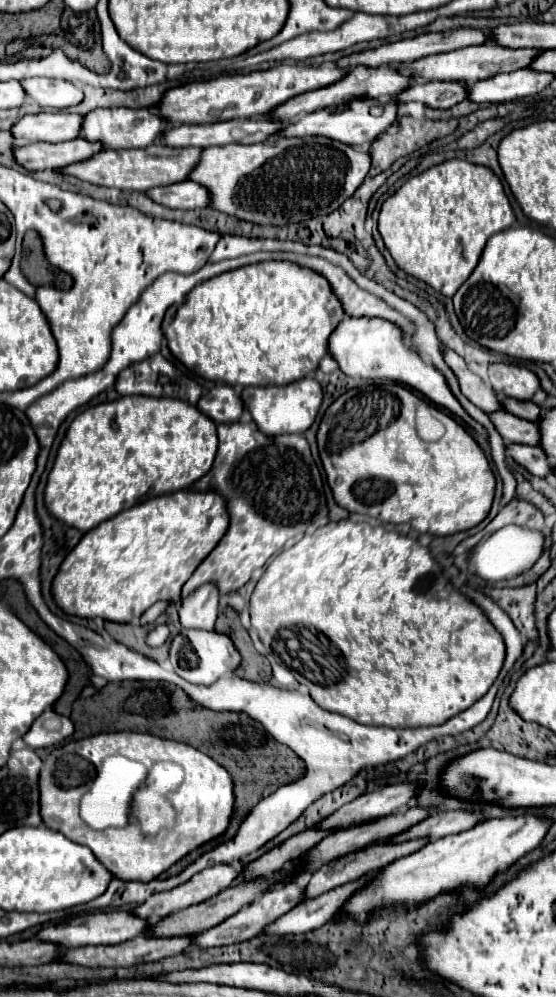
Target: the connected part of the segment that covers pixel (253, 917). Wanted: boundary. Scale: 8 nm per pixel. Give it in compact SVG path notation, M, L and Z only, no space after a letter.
M286 884L282 888L274 888L266 894L262 894L262 898L258 898L258 902L252 902L252 906L246 906L246 910L240 910L238 914L226 918L226 922L220 922L218 926L204 930L200 934L196 934L198 942L190 948L212 948L212 946L226 946L226 944L234 944L234 942L244 942L248 938L254 938L256 934L260 934L260 930L274 922L276 918L280 918L282 914L290 912L298 902L302 902L304 896L304 884Z

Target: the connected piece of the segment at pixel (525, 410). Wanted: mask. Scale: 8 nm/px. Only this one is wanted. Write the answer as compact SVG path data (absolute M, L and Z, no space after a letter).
M500 396L500 404L506 412L518 416L518 418L524 418L524 420L530 420L530 422L538 422L540 420L540 406L536 406L534 402L518 402L514 398L504 398Z

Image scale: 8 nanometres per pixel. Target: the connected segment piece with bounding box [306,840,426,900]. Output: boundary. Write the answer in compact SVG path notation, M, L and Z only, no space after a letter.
M410 840L410 842L402 842L402 844L366 846L366 848L362 848L362 850L356 850L356 852L352 852L352 854L346 854L344 858L338 858L338 860L322 866L318 872L312 874L312 878L310 878L308 886L306 886L306 900L308 900L308 898L316 898L316 896L320 896L320 894L324 894L324 892L328 892L328 890L334 890L334 888L342 886L342 884L354 882L354 880L370 874L370 872L378 872L378 870L384 868L386 864L390 864L390 862L402 858L402 856L408 856L408 854L412 854L414 850L420 850L424 844L426 844L426 840Z

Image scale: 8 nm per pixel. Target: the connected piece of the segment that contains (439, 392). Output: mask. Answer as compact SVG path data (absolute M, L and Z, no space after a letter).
M346 316L334 328L334 334L330 334L328 352L332 354L332 358L338 362L338 366L342 368L342 372L346 376L352 376L352 378L388 378L388 380L408 384L414 390L422 392L434 404L450 410L452 414L462 418L468 426L476 428L476 422L464 412L460 402L452 396L450 388L446 386L444 376L438 374L438 370L434 366L422 362L422 358L414 350L404 346L402 332L392 322L380 320L380 318L366 318L366 316L364 318Z

